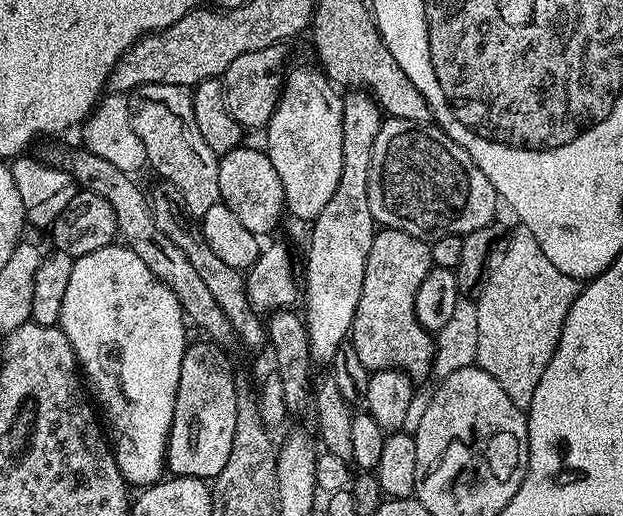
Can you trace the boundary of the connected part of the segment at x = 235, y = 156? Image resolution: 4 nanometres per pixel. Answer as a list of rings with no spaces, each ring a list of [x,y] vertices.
[[[242,145],[231,149],[217,160],[219,169],[219,193],[221,202],[239,217],[239,222],[251,233],[266,237],[281,223],[281,214],[286,214],[283,181],[279,181],[279,173],[275,173],[275,165],[271,165],[271,157],[264,151],[256,151],[253,147]]]

